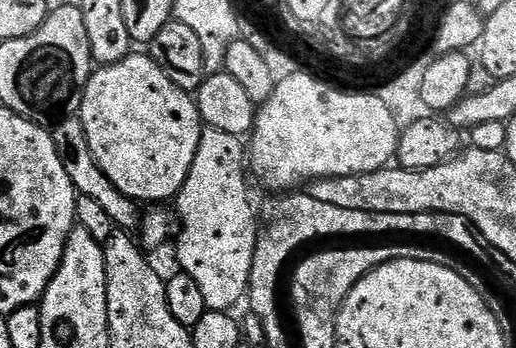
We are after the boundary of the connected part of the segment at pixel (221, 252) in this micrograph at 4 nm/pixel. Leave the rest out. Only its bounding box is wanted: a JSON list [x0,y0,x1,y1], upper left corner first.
[175,126,259,312]

